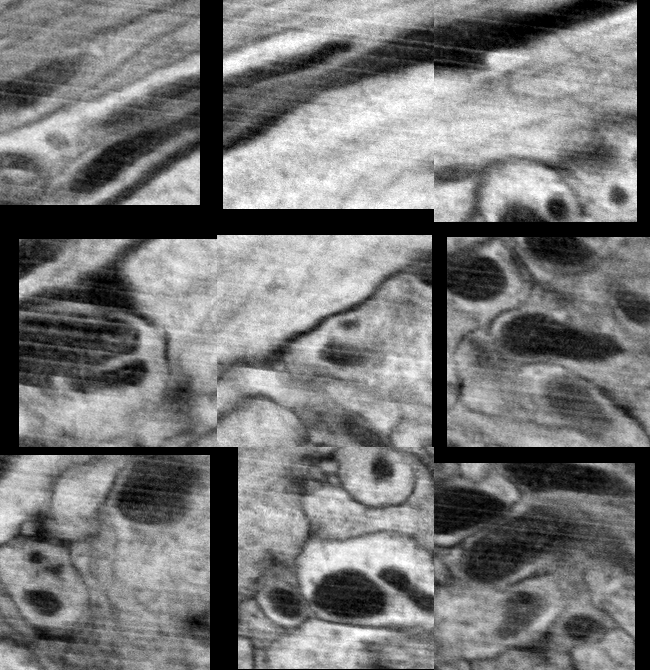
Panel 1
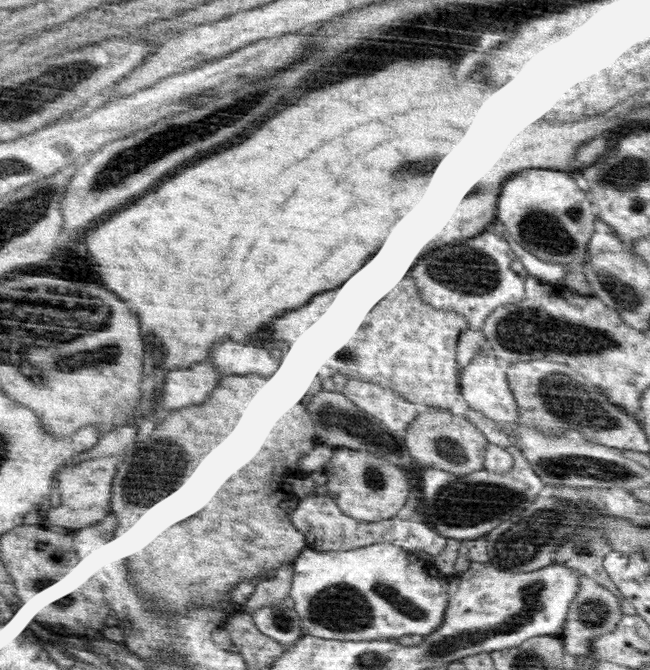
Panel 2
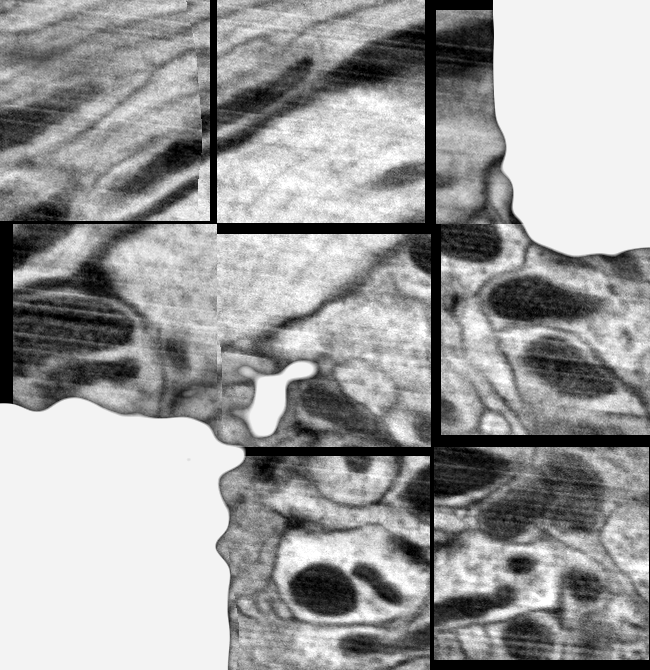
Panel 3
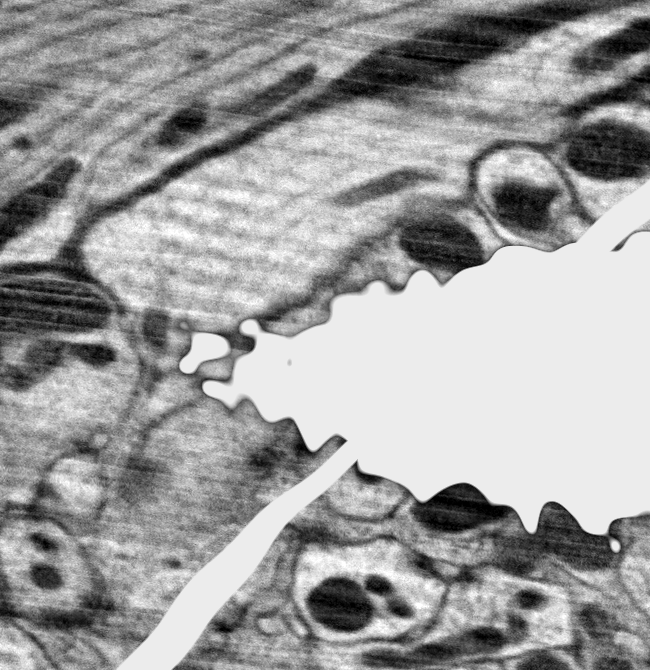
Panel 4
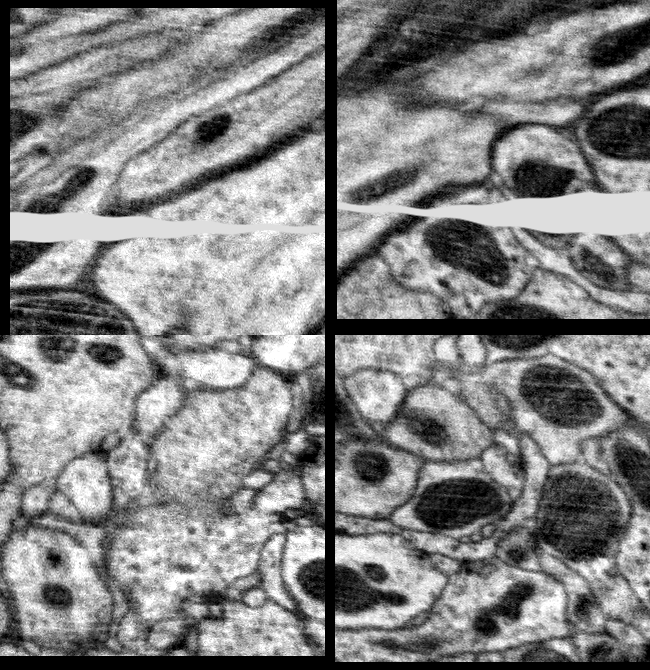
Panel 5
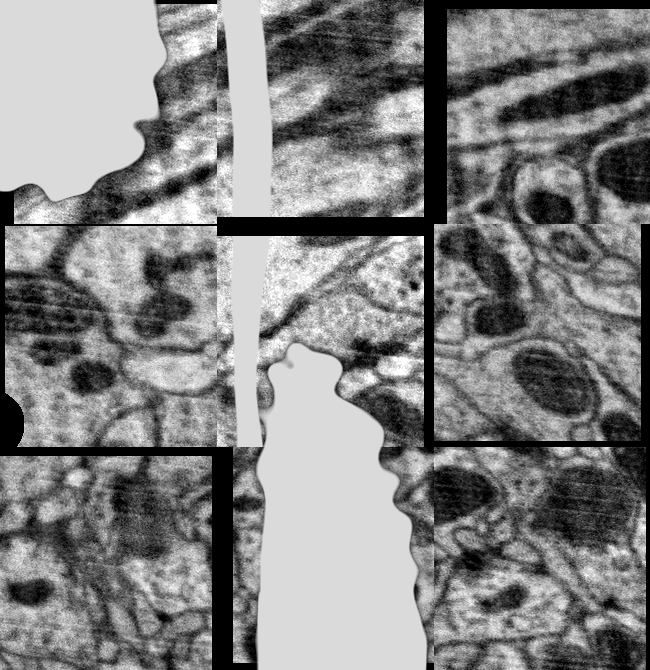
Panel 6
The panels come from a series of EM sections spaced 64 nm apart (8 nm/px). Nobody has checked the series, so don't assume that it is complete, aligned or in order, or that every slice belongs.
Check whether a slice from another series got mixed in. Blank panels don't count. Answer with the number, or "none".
none

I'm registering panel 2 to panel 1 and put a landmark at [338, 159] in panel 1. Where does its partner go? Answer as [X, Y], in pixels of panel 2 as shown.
[318, 161]

